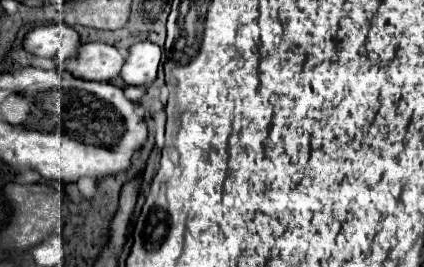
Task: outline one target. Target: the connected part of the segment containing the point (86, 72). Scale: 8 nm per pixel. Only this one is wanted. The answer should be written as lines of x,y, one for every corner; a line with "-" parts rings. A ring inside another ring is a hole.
91,42
79,46
79,56
75,60
59,60
55,58
59,70
65,64
67,70
83,80
113,80
119,76
125,58
117,52
115,46

